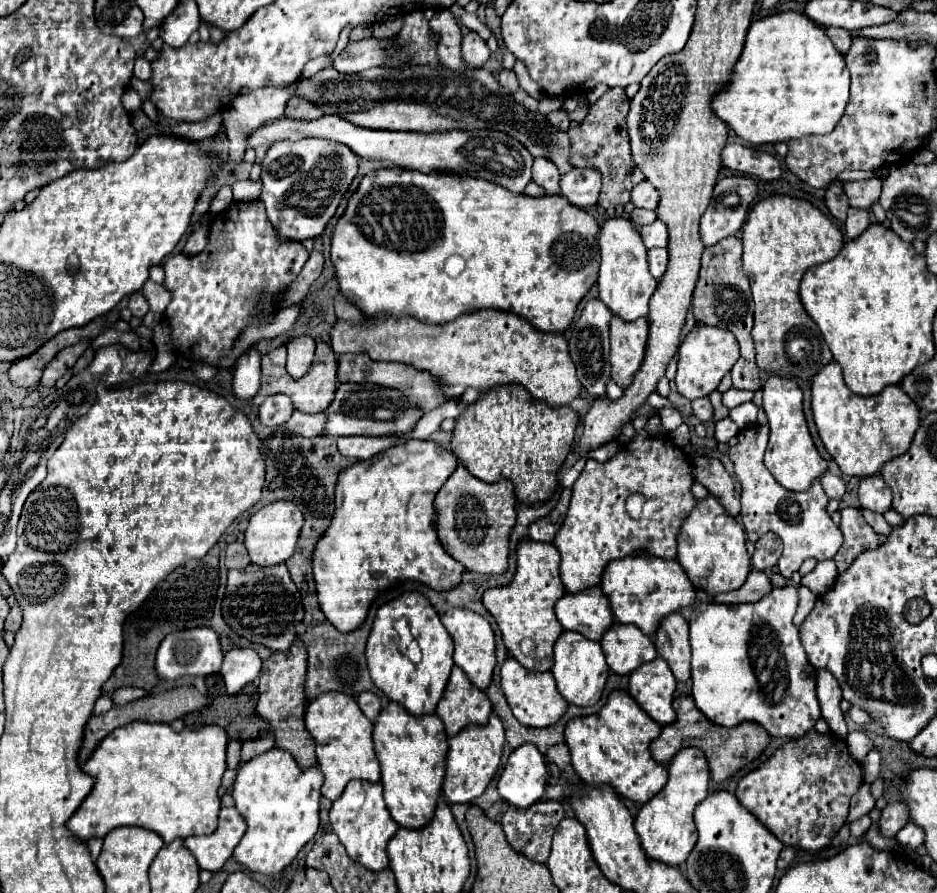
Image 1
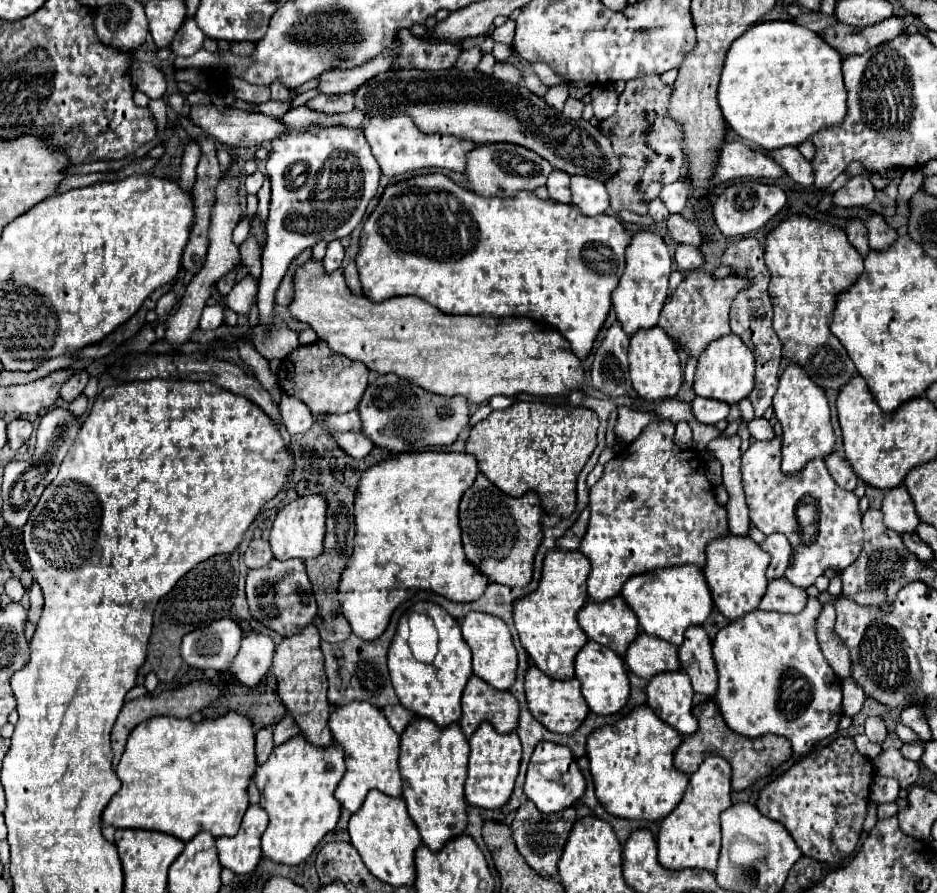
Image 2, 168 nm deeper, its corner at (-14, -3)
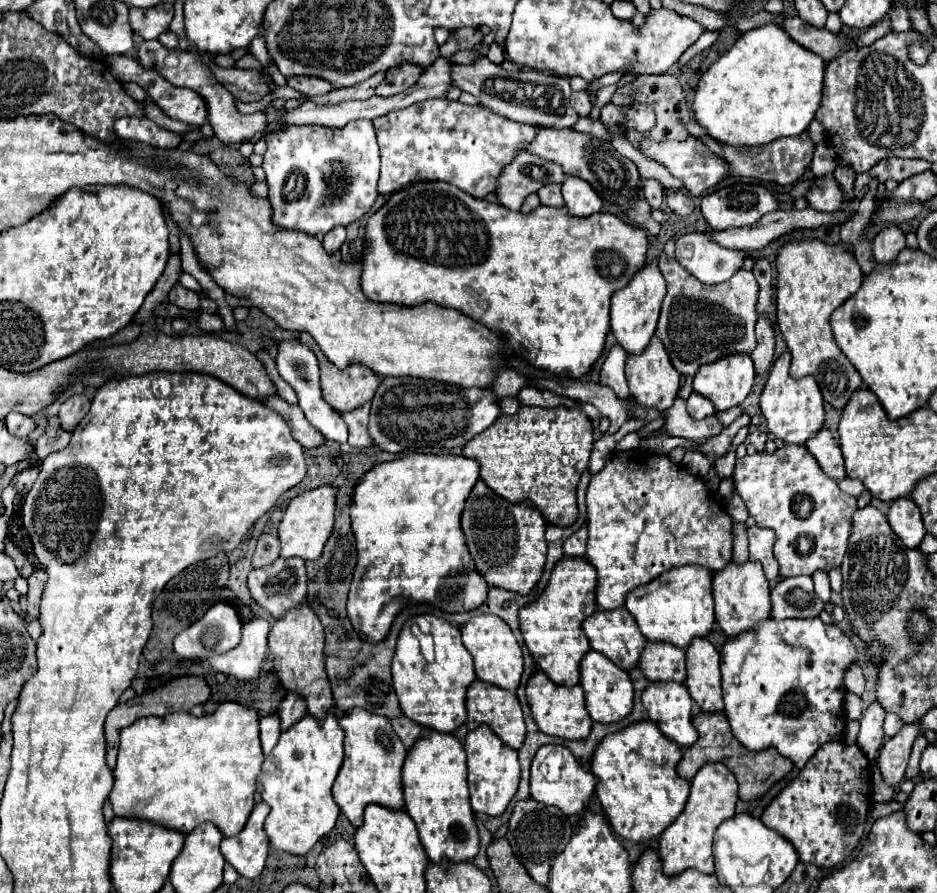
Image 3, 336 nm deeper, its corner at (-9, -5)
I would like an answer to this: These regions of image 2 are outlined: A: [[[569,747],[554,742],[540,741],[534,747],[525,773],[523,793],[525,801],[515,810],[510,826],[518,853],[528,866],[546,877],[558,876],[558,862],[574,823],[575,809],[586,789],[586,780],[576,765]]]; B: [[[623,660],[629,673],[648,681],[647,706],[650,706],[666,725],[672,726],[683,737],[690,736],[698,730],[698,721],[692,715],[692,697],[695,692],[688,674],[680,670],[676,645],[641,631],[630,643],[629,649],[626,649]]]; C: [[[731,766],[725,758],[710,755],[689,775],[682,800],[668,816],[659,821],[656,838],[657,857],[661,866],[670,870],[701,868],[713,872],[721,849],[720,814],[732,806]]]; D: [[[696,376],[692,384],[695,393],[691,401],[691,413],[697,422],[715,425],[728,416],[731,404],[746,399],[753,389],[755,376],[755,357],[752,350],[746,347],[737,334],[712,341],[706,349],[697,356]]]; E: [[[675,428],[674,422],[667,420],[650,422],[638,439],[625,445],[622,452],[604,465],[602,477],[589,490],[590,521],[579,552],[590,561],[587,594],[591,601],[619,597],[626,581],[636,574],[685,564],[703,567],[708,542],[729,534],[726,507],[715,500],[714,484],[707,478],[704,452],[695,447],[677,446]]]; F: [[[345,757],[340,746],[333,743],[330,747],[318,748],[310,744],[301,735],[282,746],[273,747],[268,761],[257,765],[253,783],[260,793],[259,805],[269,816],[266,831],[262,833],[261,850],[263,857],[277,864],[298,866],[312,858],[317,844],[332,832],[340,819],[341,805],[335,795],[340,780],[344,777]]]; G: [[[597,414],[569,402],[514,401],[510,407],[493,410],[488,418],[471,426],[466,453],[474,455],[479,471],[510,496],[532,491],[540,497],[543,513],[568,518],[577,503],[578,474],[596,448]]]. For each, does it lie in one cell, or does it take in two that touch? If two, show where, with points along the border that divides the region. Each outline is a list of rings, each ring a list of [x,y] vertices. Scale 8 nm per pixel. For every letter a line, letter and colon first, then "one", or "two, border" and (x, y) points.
A: two, border (525, 799), (529, 799), (539, 810), (546, 813), (557, 811), (570, 805), (574, 806)
B: two, border (679, 669), (659, 671), (648, 681)
C: one
D: two, border (695, 396), (699, 395), (718, 399), (729, 405)
E: one
F: one
G: one

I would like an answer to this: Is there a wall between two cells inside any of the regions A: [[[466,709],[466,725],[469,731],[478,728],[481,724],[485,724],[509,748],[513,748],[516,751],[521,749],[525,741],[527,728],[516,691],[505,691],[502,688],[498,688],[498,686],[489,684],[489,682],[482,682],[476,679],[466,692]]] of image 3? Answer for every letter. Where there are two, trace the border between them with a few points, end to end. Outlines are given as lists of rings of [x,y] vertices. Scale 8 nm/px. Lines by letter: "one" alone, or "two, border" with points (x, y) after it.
A: one

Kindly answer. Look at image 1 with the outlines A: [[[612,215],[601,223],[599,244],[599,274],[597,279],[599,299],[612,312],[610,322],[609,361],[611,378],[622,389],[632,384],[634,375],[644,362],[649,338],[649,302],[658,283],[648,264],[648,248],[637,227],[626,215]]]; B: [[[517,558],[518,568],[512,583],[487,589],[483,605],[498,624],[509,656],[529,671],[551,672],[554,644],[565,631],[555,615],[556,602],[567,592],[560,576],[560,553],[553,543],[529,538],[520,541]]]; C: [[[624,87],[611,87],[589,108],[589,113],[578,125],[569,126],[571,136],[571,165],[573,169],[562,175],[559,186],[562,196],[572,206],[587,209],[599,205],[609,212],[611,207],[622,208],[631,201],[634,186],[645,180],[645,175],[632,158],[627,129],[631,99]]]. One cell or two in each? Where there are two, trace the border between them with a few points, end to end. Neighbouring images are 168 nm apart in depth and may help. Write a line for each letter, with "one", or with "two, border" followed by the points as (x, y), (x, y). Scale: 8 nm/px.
A: two, border (613, 315), (616, 314), (626, 321), (642, 316), (646, 318)
B: one
C: two, border (573, 167), (589, 167), (594, 169), (600, 176), (600, 192), (596, 201), (597, 204)

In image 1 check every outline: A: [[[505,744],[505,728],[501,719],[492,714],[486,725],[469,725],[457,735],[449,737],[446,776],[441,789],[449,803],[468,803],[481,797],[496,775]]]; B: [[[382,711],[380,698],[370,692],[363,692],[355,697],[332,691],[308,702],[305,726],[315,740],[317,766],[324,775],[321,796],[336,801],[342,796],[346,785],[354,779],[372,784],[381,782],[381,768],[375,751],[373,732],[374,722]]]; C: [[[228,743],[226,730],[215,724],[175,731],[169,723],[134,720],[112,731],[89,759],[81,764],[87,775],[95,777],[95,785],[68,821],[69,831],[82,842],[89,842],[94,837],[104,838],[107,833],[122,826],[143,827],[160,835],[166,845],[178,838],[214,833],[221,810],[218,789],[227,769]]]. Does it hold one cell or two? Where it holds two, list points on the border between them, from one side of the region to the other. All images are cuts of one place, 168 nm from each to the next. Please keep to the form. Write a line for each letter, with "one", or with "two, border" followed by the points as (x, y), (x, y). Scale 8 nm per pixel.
A: one
B: two, border (356, 697), (359, 708), (373, 722)
C: one

